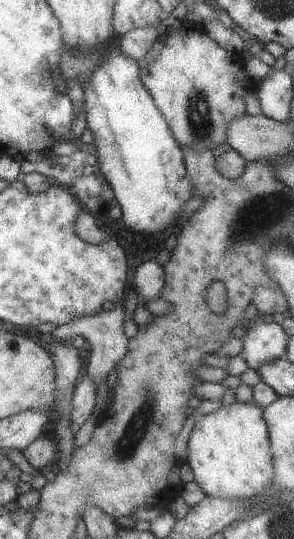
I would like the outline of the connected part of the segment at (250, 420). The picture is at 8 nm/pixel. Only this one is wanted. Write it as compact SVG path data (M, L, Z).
M234 402L231 407L219 407L196 421L187 440L187 461L193 473L193 481L203 490L204 495L228 500L246 500L261 494L270 483L272 455L268 442L267 426L262 418L262 408L251 403Z

